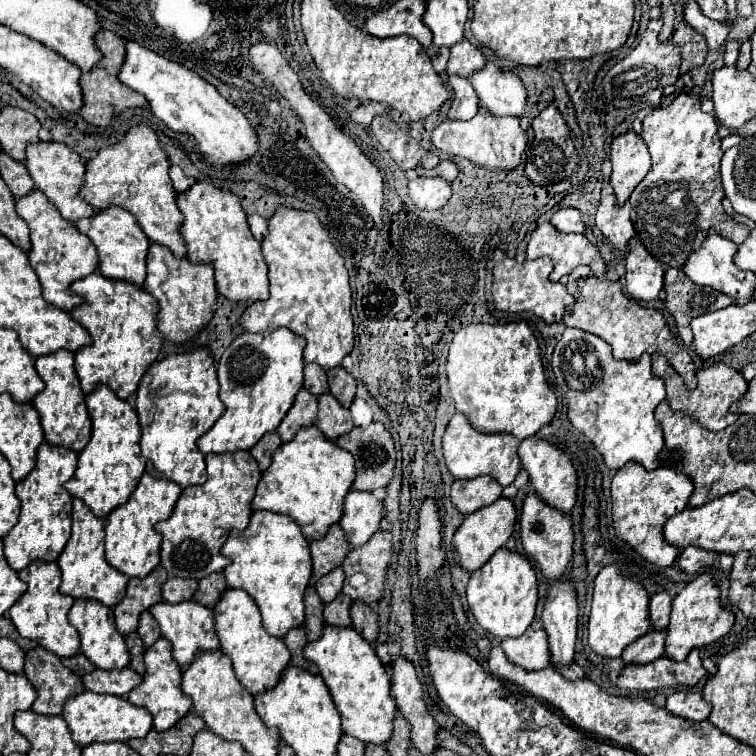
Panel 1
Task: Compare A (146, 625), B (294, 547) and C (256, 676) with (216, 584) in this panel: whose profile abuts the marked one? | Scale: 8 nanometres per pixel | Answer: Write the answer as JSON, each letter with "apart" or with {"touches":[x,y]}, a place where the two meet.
{"A":"apart","B":{"touches":[225,579]},"C":{"touches":[220,598]}}

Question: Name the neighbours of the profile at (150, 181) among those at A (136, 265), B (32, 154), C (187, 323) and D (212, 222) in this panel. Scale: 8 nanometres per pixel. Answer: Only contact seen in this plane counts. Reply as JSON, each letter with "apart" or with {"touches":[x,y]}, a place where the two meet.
{"A":{"touches":[133,216]},"B":{"touches":[81,189]},"C":{"touches":[169,250]},"D":{"touches":[181,225]}}

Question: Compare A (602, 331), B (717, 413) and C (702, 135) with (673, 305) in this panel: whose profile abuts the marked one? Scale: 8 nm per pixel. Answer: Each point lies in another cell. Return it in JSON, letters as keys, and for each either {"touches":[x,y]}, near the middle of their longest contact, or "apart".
{"A":{"touches":[681,342]},"B":"apart","C":{"touches":[674,267]}}

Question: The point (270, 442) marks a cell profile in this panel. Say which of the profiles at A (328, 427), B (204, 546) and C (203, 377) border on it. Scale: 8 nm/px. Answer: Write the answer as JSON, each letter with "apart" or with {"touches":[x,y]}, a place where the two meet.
{"A":"apart","B":{"touches":[255,460]},"C":"apart"}

